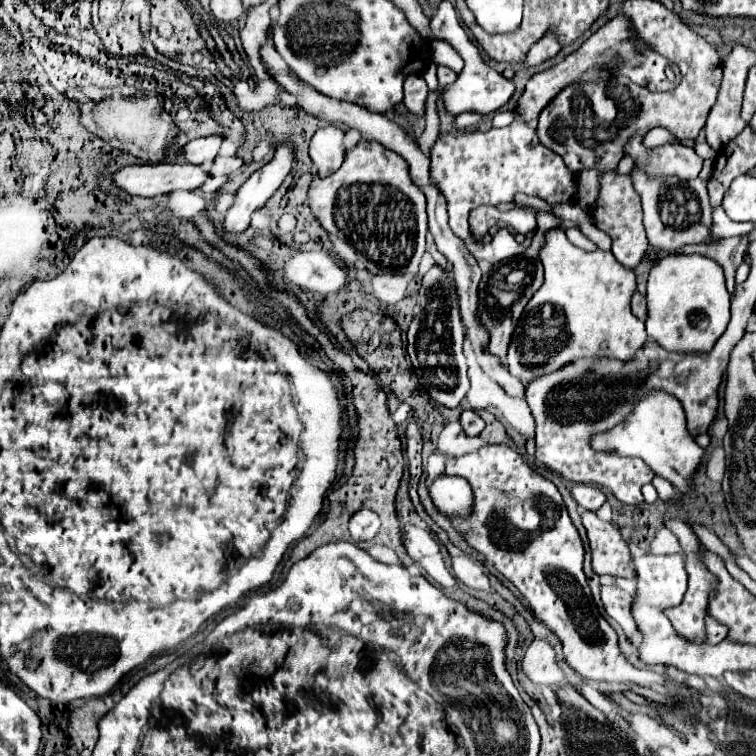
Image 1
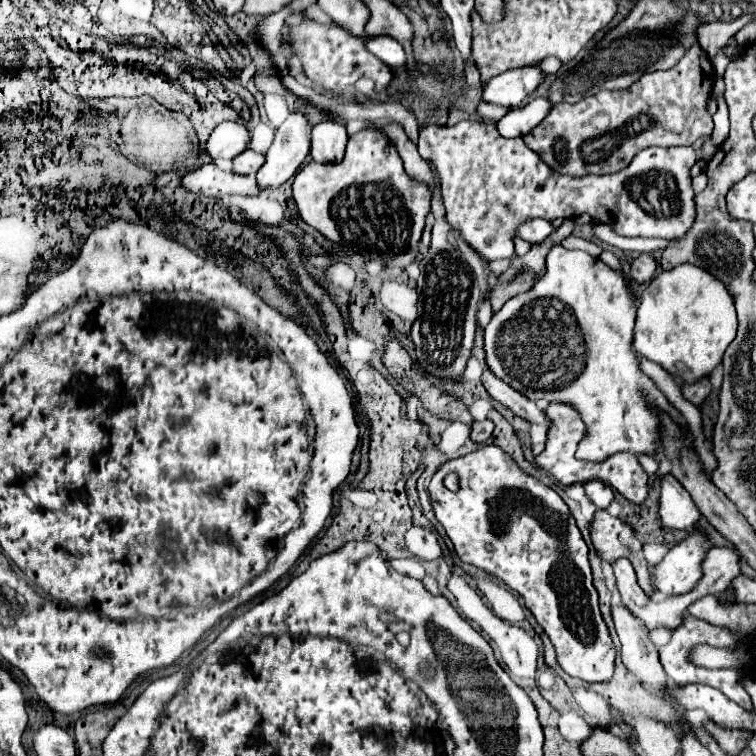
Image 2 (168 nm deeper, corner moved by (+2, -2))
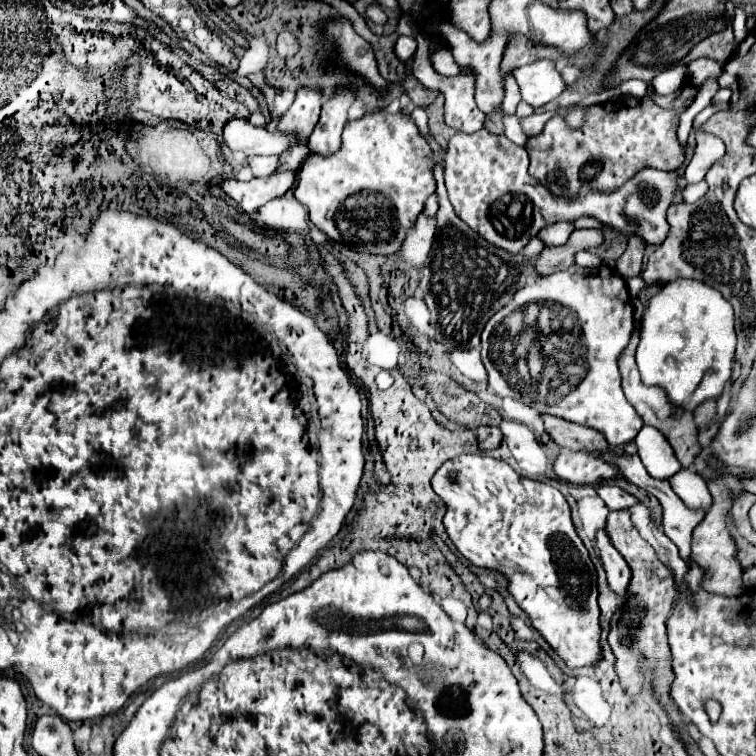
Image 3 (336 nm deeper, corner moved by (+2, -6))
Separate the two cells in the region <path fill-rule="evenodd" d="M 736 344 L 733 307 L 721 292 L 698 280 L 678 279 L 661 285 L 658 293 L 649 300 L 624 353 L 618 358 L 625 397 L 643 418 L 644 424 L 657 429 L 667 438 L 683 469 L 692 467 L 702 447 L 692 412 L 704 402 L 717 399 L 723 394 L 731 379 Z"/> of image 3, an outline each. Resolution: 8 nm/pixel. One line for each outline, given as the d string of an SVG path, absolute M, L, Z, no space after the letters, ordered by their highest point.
M678 279L668 282L661 285L658 293L649 300L639 325L642 329L636 362L642 382L664 390L674 409L694 412L704 402L717 399L723 394L731 379L737 339L733 307L721 292L698 280Z
M639 324L635 325L634 333L632 333L631 339L629 339L629 343L624 349L624 353L618 358L623 392L628 402L633 406L633 409L643 418L644 424L648 424L652 428L657 429L667 438L668 444L673 447L673 451L678 461L683 465L683 469L692 467L693 461L702 447L698 440L699 429L694 422L692 412L683 409L674 409L669 404L669 399L667 399L664 390L660 387L649 386L642 382L642 376L636 362L636 351L638 343L640 342L641 329L642 327Z

